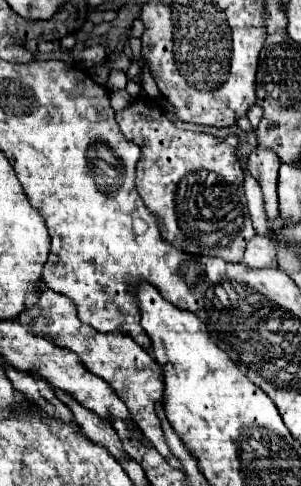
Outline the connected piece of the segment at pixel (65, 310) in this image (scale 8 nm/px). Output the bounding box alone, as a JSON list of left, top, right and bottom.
[17,284,183,470]

